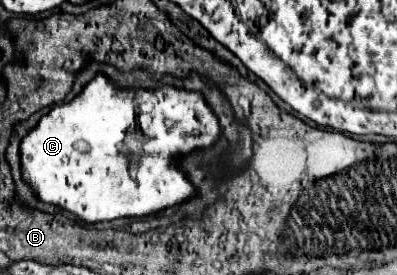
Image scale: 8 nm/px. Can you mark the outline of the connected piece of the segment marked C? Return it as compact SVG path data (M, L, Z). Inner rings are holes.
M99 74L97 78L93 78L93 82L89 82L89 84L85 86L85 90L83 90L77 98L73 98L73 100L67 102L67 104L57 104L57 106L55 106L47 116L43 116L43 118L39 120L39 124L23 138L23 142L21 142L23 178L27 180L27 184L35 190L35 194L37 194L43 202L57 204L57 206L61 206L61 208L65 208L65 210L77 214L77 216L83 218L85 222L91 222L91 224L93 224L93 222L101 222L101 220L115 220L115 218L121 218L121 216L137 216L137 218L141 218L141 216L147 216L147 214L155 214L155 212L159 212L159 210L163 210L163 208L167 208L167 206L181 204L183 200L187 200L189 196L195 194L193 184L177 170L175 158L181 156L181 154L189 154L189 152L195 150L195 148L211 146L211 144L219 138L219 134L221 134L221 132L219 132L219 122L217 122L215 114L213 114L211 108L205 104L205 100L203 100L203 96L201 96L199 92L185 92L185 90L179 90L179 88L173 88L173 86L163 86L163 88L153 90L153 92L147 92L147 90L141 90L141 88L137 88L137 90L121 90L115 82L111 82L109 78L105 78L103 74ZM137 102L157 102L157 104L155 104L153 112L149 112L149 114L139 114L139 116L137 116L137 114L135 114ZM135 126L139 126L139 128L143 130L143 134L145 134L147 138L151 138L151 142L149 142L149 152L143 156L143 162L131 166L131 164L127 162L125 152L123 152L123 144L125 144L127 132L133 130Z

